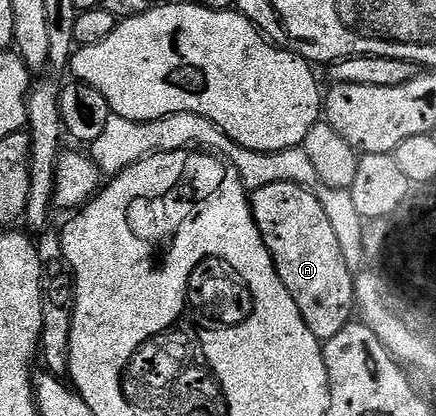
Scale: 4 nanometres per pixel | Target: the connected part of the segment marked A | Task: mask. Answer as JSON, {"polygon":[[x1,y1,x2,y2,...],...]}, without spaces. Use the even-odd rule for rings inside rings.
{"polygon":[[277,183,253,192,250,208,272,253,276,271,288,293,292,293,308,329,312,329,319,341,336,337,356,315,355,272,348,261,344,261,336,229,332,229,332,221,328,221,322,202,306,187]]}

